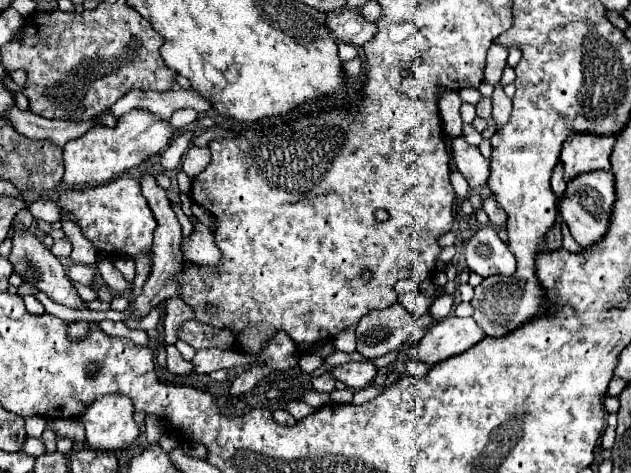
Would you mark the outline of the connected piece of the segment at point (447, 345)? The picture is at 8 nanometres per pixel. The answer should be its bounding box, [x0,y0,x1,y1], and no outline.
[416,316,486,364]

